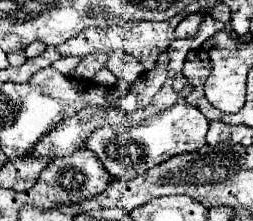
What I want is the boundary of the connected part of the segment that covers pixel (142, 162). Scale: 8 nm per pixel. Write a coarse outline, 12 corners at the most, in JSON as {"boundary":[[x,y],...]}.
{"boundary":[[179,100],[133,128],[85,140],[111,176],[131,180],[205,146],[209,122]]}

